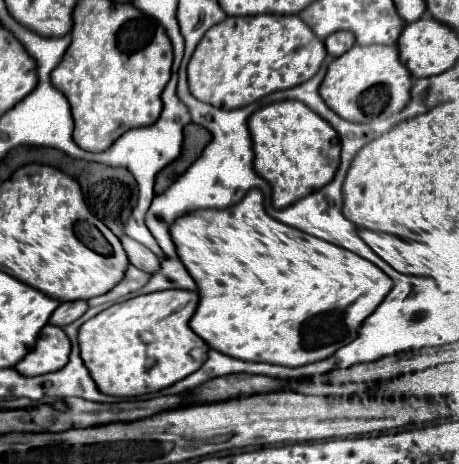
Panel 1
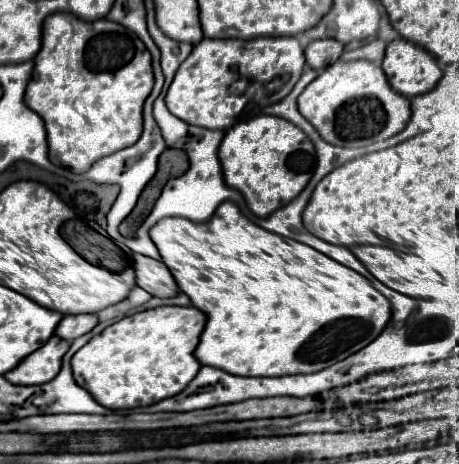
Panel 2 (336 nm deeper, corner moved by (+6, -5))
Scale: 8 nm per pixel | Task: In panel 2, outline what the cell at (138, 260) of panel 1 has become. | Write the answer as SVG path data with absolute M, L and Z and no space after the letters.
M140 254L134 256L134 262L136 262L136 284L144 288L148 294L158 298L172 298L180 292L178 284L174 282L164 262Z

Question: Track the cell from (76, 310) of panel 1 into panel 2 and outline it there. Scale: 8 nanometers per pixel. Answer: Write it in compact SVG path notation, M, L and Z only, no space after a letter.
M78 314L78 316L64 316L62 322L58 324L56 336L72 342L80 336L84 336L86 332L90 332L94 326L98 324L98 316L96 314Z

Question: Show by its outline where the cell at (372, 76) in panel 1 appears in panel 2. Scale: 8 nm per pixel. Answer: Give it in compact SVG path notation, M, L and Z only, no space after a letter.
M354 60L354 62L336 62L328 66L316 80L312 80L304 92L298 96L298 110L300 114L322 134L322 140L334 146L346 146L346 148L360 148L368 146L380 140L386 140L394 134L398 134L410 120L410 100L394 90L390 90L390 84L386 82L386 74L382 74L382 68L368 62L368 60Z

